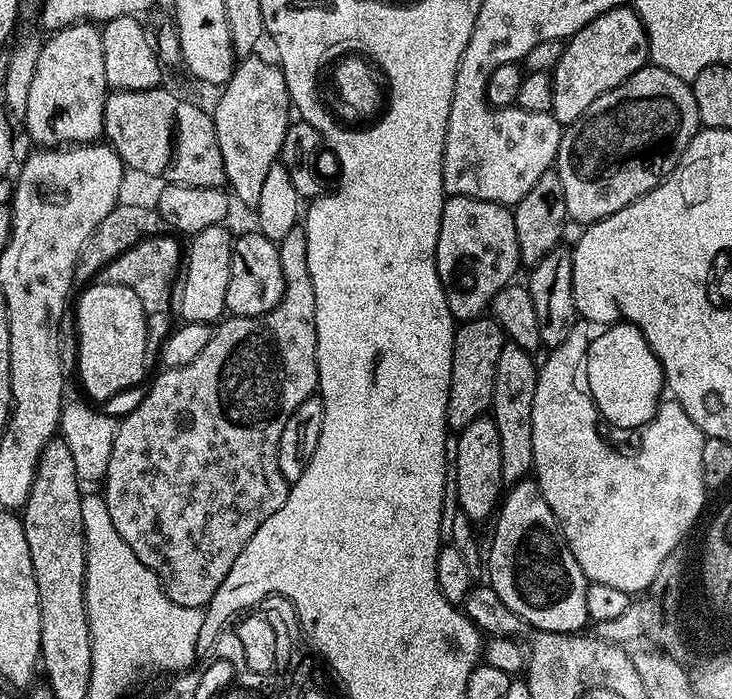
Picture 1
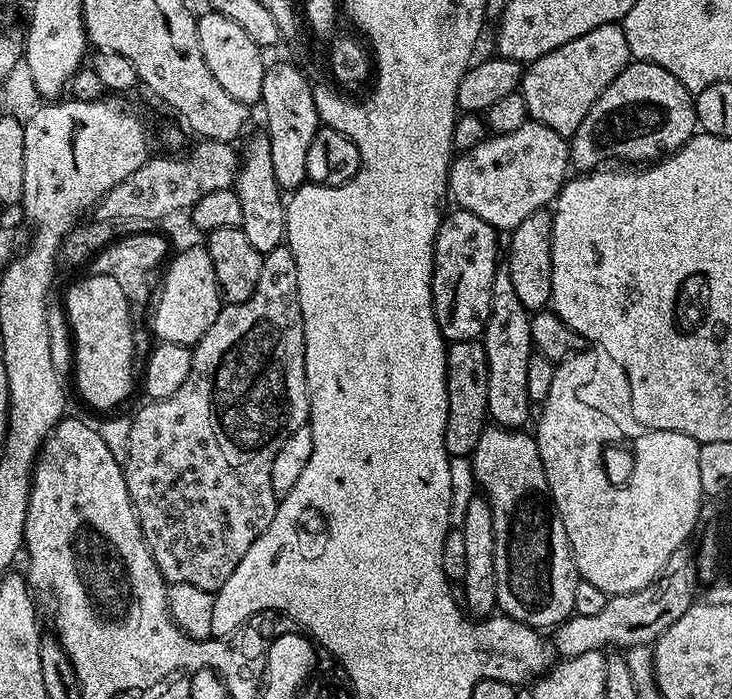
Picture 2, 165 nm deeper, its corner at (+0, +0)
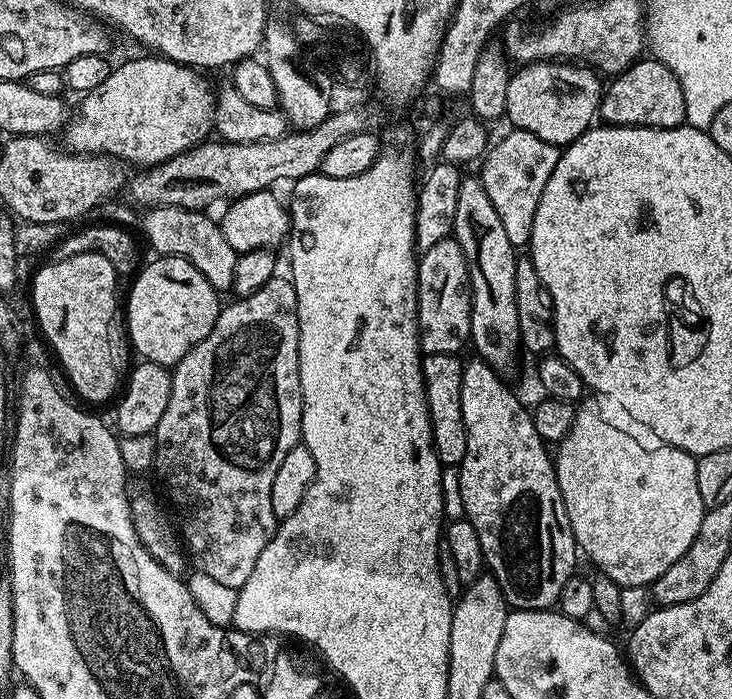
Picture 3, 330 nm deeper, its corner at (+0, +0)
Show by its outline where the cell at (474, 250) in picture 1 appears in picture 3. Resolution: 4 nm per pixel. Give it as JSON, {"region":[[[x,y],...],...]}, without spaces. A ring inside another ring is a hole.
{"region":[[[449,238],[430,246],[430,250],[420,252],[416,265],[416,293],[418,294],[418,326],[420,327],[420,347],[427,354],[456,354],[463,344],[467,345],[470,340],[470,312],[472,310],[472,287],[468,281],[468,267],[466,266],[466,254],[462,254],[462,246],[454,239]]]}

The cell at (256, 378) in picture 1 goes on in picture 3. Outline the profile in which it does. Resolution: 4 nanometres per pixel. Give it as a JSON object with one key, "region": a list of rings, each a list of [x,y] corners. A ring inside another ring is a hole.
{"region":[[[280,274],[272,276],[270,282],[254,290],[254,294],[233,299],[233,304],[225,303],[221,307],[210,334],[206,334],[206,338],[202,338],[202,342],[194,345],[171,369],[170,402],[166,402],[162,422],[158,422],[154,433],[156,441],[154,468],[155,471],[160,471],[160,476],[164,479],[165,486],[168,487],[168,496],[176,503],[176,512],[180,515],[178,528],[182,533],[182,544],[186,549],[191,567],[202,574],[210,574],[210,578],[215,578],[217,582],[222,582],[225,586],[237,590],[244,585],[246,578],[250,578],[262,550],[266,550],[270,538],[276,533],[278,521],[274,514],[274,506],[270,506],[270,490],[274,487],[274,474],[278,474],[278,466],[282,466],[282,458],[286,458],[286,454],[290,454],[290,450],[302,440],[300,423],[304,413],[304,396],[300,393],[298,298],[291,279],[284,277],[283,280],[282,276]]]}

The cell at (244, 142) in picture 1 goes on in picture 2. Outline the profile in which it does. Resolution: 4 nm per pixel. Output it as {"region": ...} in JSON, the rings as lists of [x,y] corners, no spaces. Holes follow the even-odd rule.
{"region":[[[260,134],[260,136],[254,137],[245,146],[244,150],[242,148],[242,163],[239,165],[239,171],[236,174],[234,190],[242,202],[242,222],[239,228],[246,234],[246,239],[250,242],[250,246],[263,254],[285,243],[288,231],[288,209],[285,197],[280,197],[283,196],[282,189],[274,178],[274,162],[270,162],[270,142],[267,135]]]}

